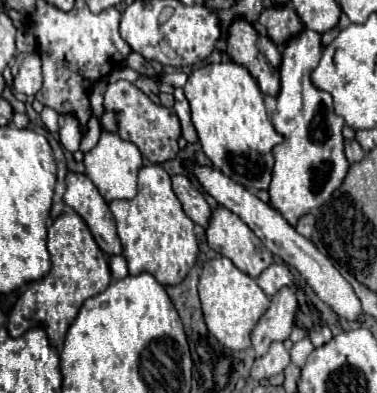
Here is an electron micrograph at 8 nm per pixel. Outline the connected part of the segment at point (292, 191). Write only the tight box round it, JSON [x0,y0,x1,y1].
[266,31,350,227]

